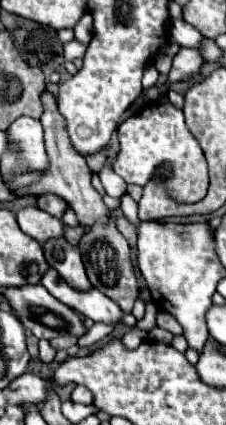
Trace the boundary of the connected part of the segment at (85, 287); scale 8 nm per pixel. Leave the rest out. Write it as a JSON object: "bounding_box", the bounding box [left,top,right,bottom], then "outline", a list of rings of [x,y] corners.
{"bounding_box":[44,239,92,291],"outline":[[[50,239],[44,245],[44,255],[50,267],[54,267],[70,287],[76,291],[90,291],[92,283],[86,277],[84,263],[76,247],[72,247],[66,239]]]}

